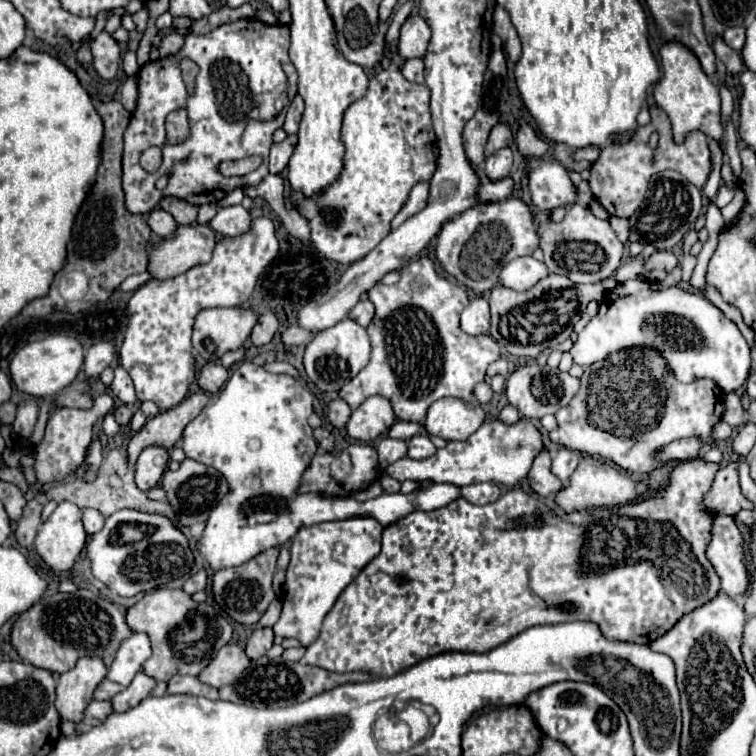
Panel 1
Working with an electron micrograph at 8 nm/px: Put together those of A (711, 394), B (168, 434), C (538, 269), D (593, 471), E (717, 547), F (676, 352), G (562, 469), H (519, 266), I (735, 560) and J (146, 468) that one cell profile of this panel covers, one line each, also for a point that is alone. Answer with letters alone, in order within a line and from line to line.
A
B
C H
D
E I
F
G
J

